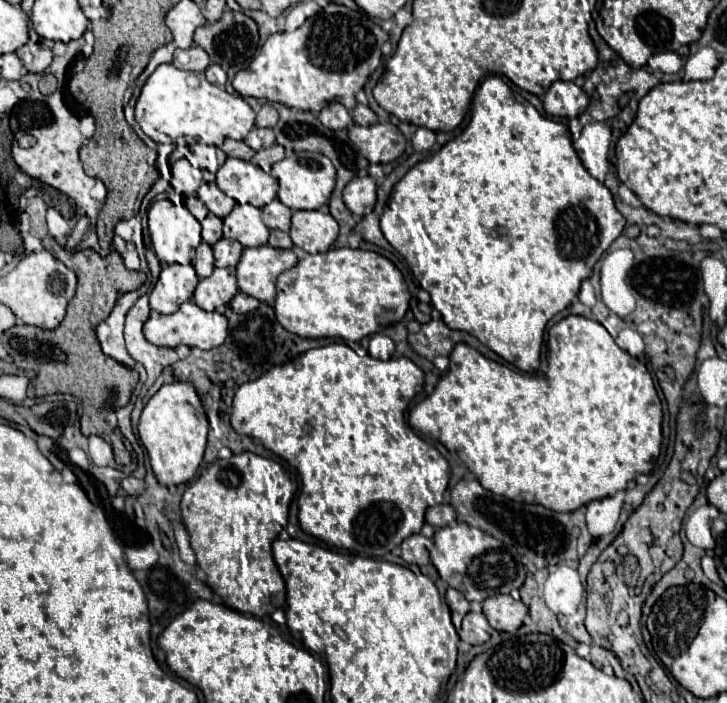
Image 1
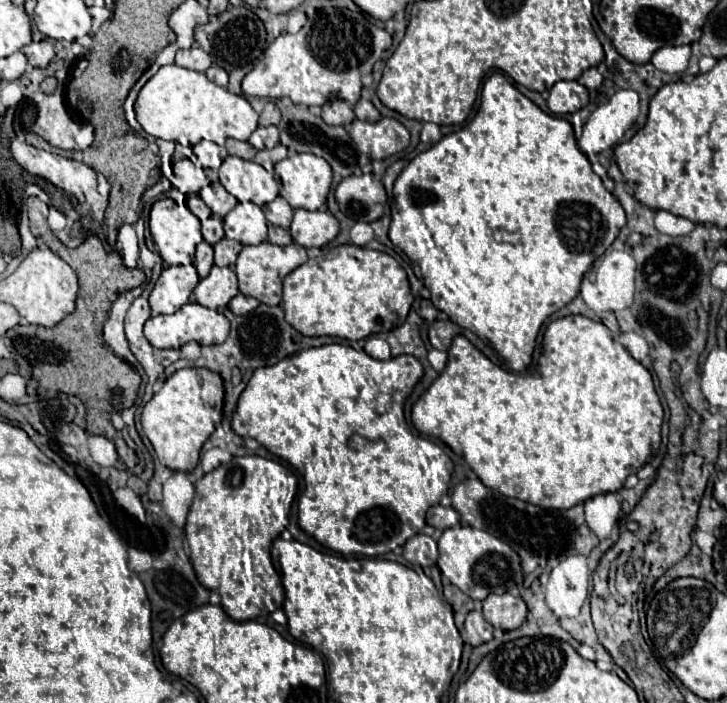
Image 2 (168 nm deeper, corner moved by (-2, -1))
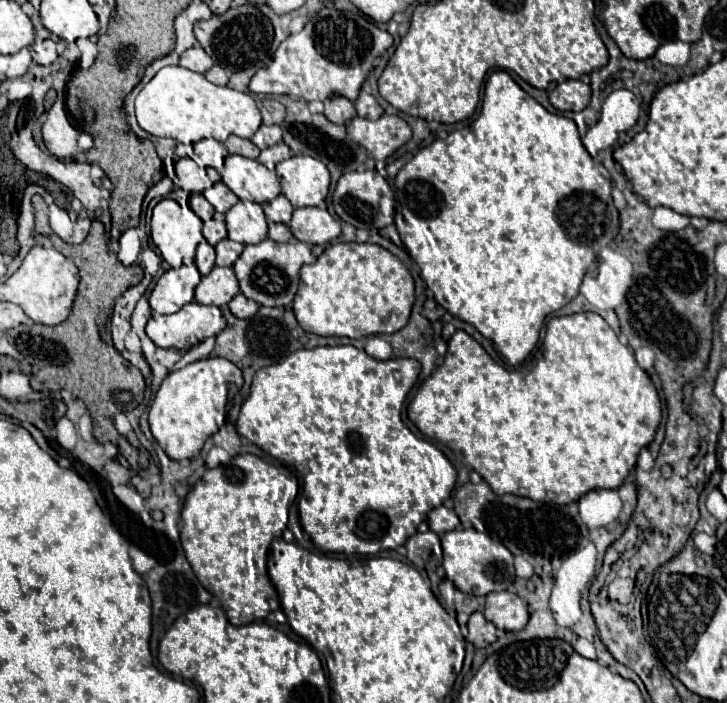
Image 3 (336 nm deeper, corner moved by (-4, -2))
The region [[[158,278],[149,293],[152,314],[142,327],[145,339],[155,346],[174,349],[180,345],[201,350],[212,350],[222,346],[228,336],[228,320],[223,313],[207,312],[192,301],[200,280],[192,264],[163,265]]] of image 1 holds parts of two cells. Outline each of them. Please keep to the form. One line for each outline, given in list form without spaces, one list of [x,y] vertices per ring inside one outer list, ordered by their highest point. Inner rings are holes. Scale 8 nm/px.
[[[192,264],[163,265],[158,278],[149,293],[149,304],[152,312],[166,315],[193,299],[200,280]]]
[[[195,301],[181,304],[179,310],[173,314],[159,314],[152,312],[149,319],[142,327],[143,335],[147,341],[155,346],[174,348],[180,345],[200,348],[201,350],[212,350],[222,346],[228,336],[228,320],[223,313],[218,311],[202,310]]]

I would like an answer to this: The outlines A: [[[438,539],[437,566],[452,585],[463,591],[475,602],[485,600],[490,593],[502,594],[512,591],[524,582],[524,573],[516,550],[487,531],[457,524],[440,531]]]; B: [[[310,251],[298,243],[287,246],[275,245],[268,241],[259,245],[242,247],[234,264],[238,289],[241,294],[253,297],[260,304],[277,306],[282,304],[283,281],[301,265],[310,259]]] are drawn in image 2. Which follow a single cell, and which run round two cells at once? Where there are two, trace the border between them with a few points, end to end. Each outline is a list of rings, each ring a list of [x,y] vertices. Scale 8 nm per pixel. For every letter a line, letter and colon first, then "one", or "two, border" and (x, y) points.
A: one
B: one

